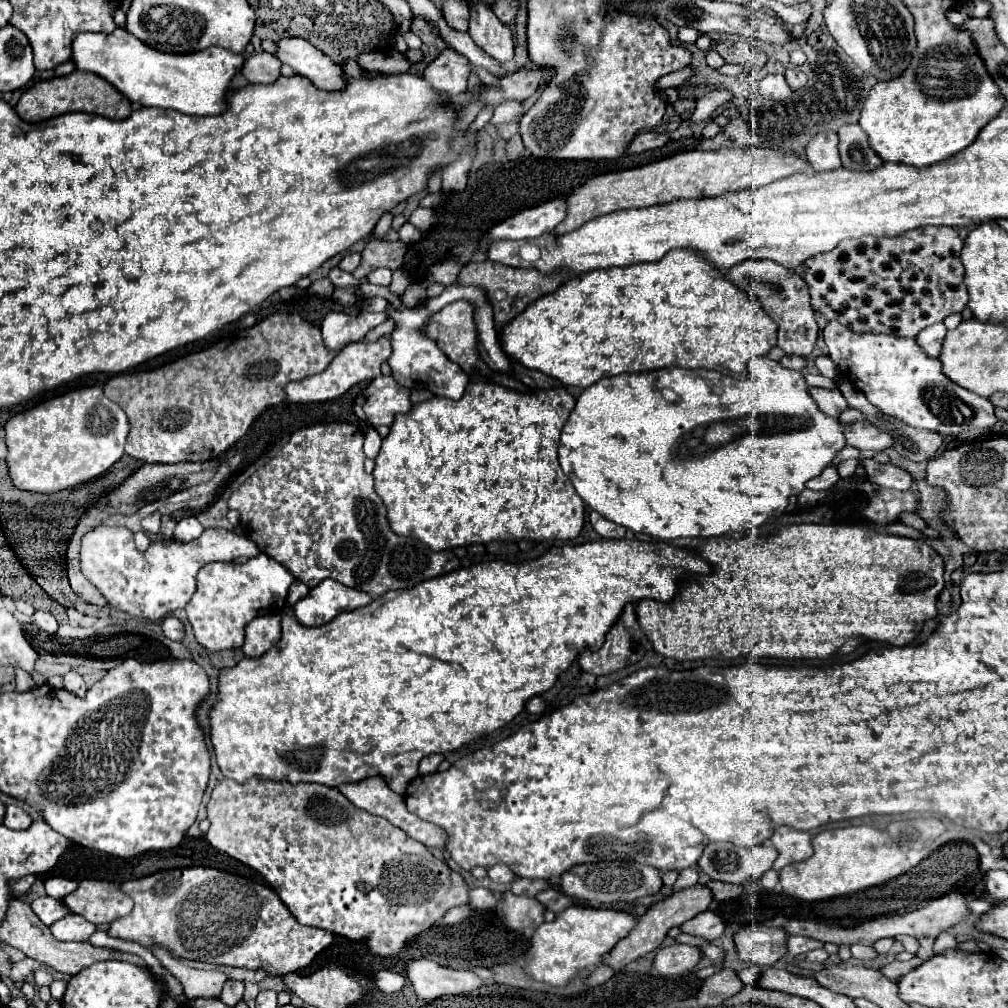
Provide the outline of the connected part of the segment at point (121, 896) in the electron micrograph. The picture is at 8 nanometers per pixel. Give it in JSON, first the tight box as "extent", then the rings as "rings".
{"extent":[63,880,133,924],"rings":[[[105,880],[79,882],[79,888],[63,898],[63,904],[71,914],[99,924],[111,924],[133,910],[131,898],[117,884]]]}

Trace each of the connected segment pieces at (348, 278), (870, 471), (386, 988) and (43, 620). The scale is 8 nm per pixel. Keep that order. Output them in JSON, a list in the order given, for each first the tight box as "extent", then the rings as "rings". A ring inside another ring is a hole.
[{"extent":[328,267,368,287],"rings":[[[338,267],[333,268],[328,275],[328,278],[331,280],[335,287],[359,287],[362,284],[368,282],[367,278],[357,280],[353,277],[351,273],[345,272]]]},{"extent":[863,460,913,490],"rings":[[[863,460],[863,466],[867,470],[867,478],[881,486],[881,488],[893,488],[893,490],[909,490],[913,484],[913,478],[907,470],[887,462],[879,464],[875,460]]]},{"extent":[375,970,405,994],"rings":[[[381,970],[375,976],[375,986],[385,994],[395,994],[405,986],[405,976],[395,970]]]},{"extent":[33,612,59,634],"rings":[[[35,612],[33,618],[35,618],[35,624],[37,624],[41,630],[49,632],[49,634],[55,634],[57,628],[59,628],[59,622],[57,622],[55,616],[51,616],[49,612]]]}]

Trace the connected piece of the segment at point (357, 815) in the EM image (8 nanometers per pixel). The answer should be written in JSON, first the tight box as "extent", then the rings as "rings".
{"extent":[205,780,467,956],"rings":[[[221,780],[211,794],[211,800],[207,804],[207,818],[211,820],[211,828],[205,834],[205,840],[217,848],[223,854],[229,854],[231,858],[251,866],[253,870],[257,870],[269,884],[271,888],[277,892],[277,896],[283,900],[283,904],[289,908],[289,912],[303,924],[303,926],[313,926],[313,928],[323,928],[331,934],[339,934],[345,936],[349,940],[367,940],[367,946],[373,954],[379,956],[397,956],[403,948],[405,942],[411,940],[413,936],[425,932],[427,928],[431,928],[433,924],[439,924],[443,914],[453,908],[453,906],[461,906],[467,904],[467,884],[465,880],[457,874],[451,872],[451,868],[447,864],[443,864],[441,860],[437,860],[421,842],[411,840],[403,830],[395,828],[391,822],[387,822],[381,816],[373,816],[365,810],[355,808],[337,788],[329,788],[323,784],[307,784],[307,782],[299,782],[299,784],[291,784],[291,782],[275,782],[275,780],[247,780],[243,784],[239,782],[231,782],[231,780]]]}

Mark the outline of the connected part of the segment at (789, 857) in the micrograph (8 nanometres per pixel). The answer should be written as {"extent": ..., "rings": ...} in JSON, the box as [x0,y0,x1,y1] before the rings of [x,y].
{"extent":[771,826,813,870],"rings":[[[779,826],[779,830],[775,830],[775,834],[771,836],[771,844],[779,852],[779,858],[773,864],[775,870],[781,870],[783,866],[787,866],[791,862],[805,860],[813,854],[811,834],[801,832],[801,830],[793,830],[789,826]]]}

